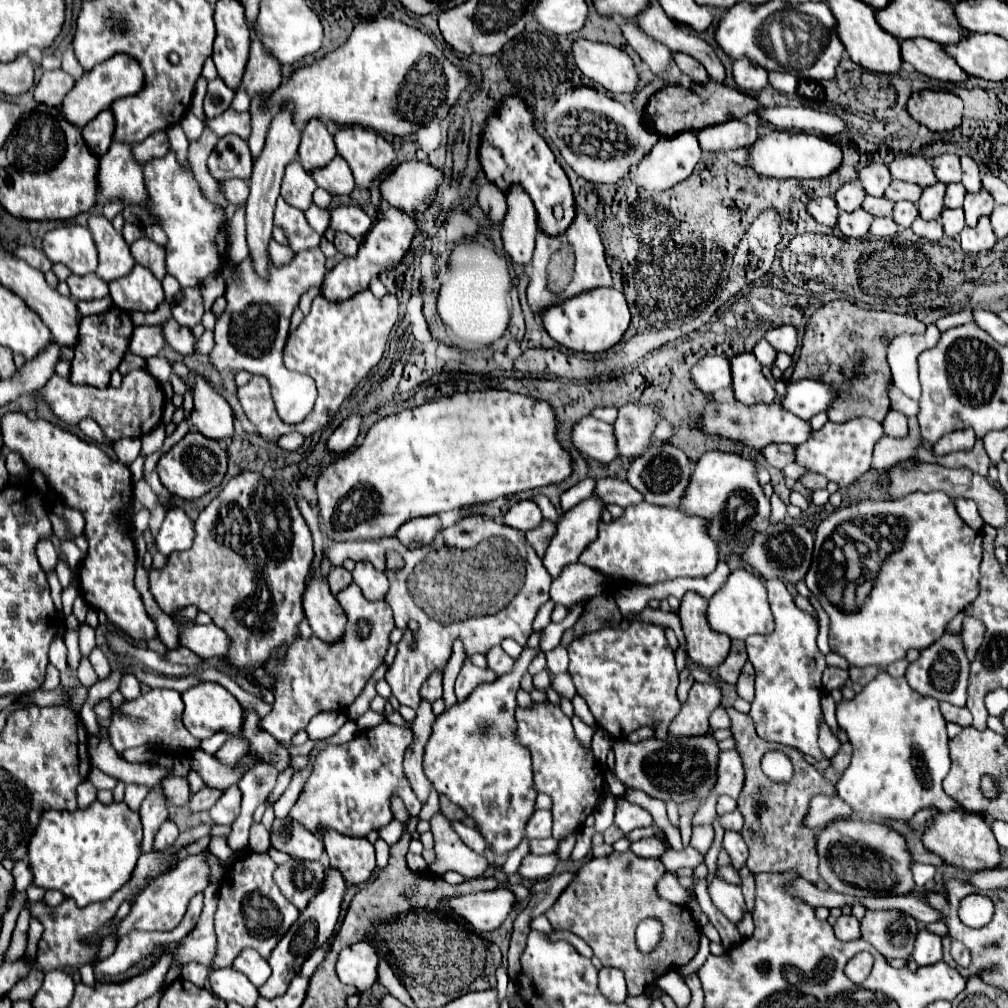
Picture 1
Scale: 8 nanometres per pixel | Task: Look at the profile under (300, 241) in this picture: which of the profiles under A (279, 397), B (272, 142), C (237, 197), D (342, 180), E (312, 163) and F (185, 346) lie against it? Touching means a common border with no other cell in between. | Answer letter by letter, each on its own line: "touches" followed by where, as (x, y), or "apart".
A: touches (307, 250)
B: touches (273, 211)
C: apart
D: apart
E: apart
F: apart

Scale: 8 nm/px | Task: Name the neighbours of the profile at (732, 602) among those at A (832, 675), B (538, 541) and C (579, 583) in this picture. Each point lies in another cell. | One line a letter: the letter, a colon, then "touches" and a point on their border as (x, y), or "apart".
A: apart
B: apart
C: apart

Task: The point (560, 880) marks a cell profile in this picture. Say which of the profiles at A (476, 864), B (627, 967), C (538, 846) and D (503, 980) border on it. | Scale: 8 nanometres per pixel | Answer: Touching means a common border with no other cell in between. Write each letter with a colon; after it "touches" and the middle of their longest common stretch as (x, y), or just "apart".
A: apart
B: touches (560, 893)
C: apart
D: touches (508, 975)

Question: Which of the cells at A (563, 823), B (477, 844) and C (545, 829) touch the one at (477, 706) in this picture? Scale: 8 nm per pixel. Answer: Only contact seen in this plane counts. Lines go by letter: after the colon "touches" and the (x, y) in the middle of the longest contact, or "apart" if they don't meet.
A: touches (525, 747)
B: touches (481, 835)
C: touches (527, 824)

